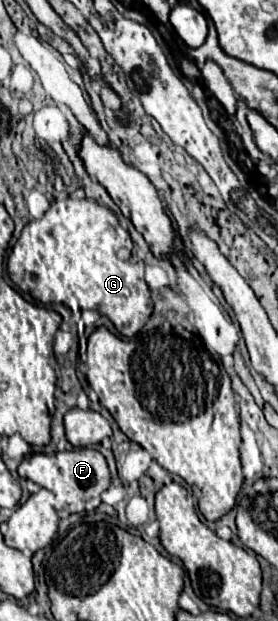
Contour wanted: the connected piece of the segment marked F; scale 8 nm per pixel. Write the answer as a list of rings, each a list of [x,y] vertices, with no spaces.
[[[76,448],[70,452],[56,454],[28,454],[18,466],[20,478],[32,480],[42,488],[56,494],[56,510],[66,510],[70,514],[94,510],[100,504],[100,494],[110,486],[110,470],[106,458],[92,448]]]

